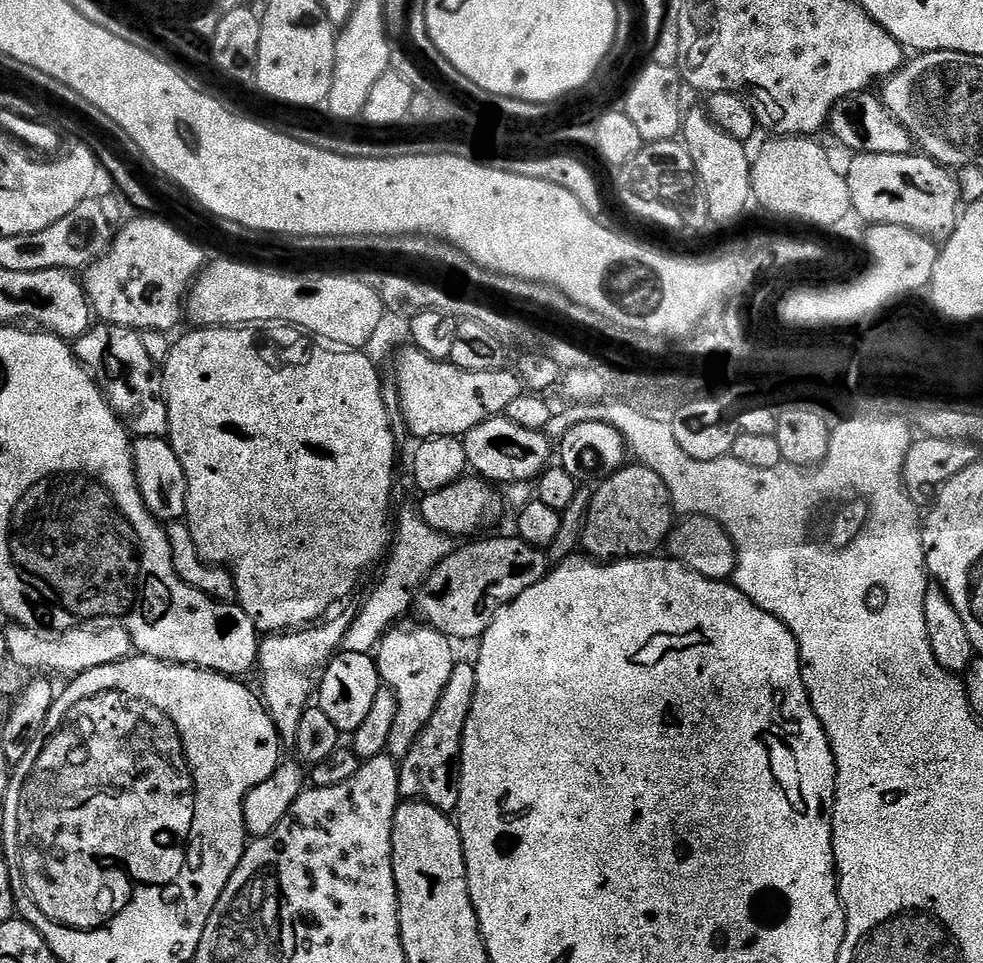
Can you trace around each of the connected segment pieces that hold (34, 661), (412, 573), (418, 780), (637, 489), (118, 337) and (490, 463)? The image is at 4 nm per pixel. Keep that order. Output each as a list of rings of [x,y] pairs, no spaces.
[[[6,624],[2,634],[6,638],[9,659],[21,669],[40,668],[62,672],[65,676],[77,676],[98,666],[116,664],[128,659],[133,653],[132,639],[129,632],[116,625],[105,625],[103,628],[68,629],[54,634],[53,637],[35,634],[36,630],[22,627],[21,624]]]
[[[419,507],[404,508],[400,521],[394,524],[394,539],[390,544],[390,559],[383,565],[384,577],[376,584],[376,589],[368,596],[364,609],[353,619],[348,636],[342,645],[343,651],[354,654],[375,653],[380,639],[397,622],[403,621],[407,612],[413,609],[418,593],[423,589],[428,575],[454,551],[454,544],[445,533],[431,528],[420,515]]]
[[[456,663],[450,674],[450,682],[446,682],[446,690],[442,690],[442,698],[438,698],[438,706],[434,706],[434,714],[430,714],[430,722],[426,722],[426,726],[414,742],[414,746],[410,746],[410,750],[399,761],[398,786],[401,797],[405,801],[421,800],[443,812],[455,813],[460,797],[460,755],[466,730],[466,718],[470,718],[470,706],[474,706],[474,694],[477,690],[478,674],[475,663]]]
[[[639,462],[629,463],[627,466],[620,469],[619,472],[613,472],[611,475],[607,477],[608,480],[604,485],[601,486],[600,489],[597,490],[596,494],[592,494],[590,498],[590,505],[588,507],[588,521],[586,522],[586,526],[584,527],[584,538],[582,541],[582,548],[585,553],[591,559],[597,562],[615,562],[617,560],[631,560],[633,558],[647,558],[653,553],[657,551],[656,548],[665,543],[667,541],[673,527],[674,527],[674,519],[672,520],[672,516],[674,517],[674,509],[672,507],[672,499],[670,498],[670,490],[666,486],[666,482],[662,482],[662,478],[658,478],[658,474],[654,474],[654,470],[650,470],[645,464]]]
[[[107,322],[97,323],[75,341],[74,351],[80,363],[96,379],[114,414],[133,437],[167,437],[168,394],[164,390],[164,374],[150,354],[146,354],[136,329]]]
[[[502,415],[493,416],[492,419],[474,426],[474,430],[470,430],[462,439],[468,467],[477,477],[496,486],[511,486],[535,481],[540,473],[549,467],[551,460],[548,459],[551,456],[553,459],[554,444],[546,437],[544,432],[526,430],[510,422],[507,415]]]

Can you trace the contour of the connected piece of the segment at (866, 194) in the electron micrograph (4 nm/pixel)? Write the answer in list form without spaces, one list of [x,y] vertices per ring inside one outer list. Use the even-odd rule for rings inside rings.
[[[898,154],[853,155],[846,167],[846,179],[855,215],[860,215],[869,225],[893,224],[908,227],[912,232],[920,232],[924,237],[947,238],[956,228],[957,219],[962,211],[960,204],[960,184],[953,173],[944,165],[936,163],[923,154],[899,156]]]

